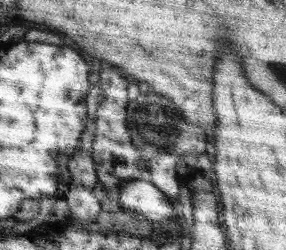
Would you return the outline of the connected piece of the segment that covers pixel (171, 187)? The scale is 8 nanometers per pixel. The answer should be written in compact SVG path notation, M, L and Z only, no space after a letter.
M165 151L148 160L148 179L175 204L179 198L179 178L176 168L177 155Z

